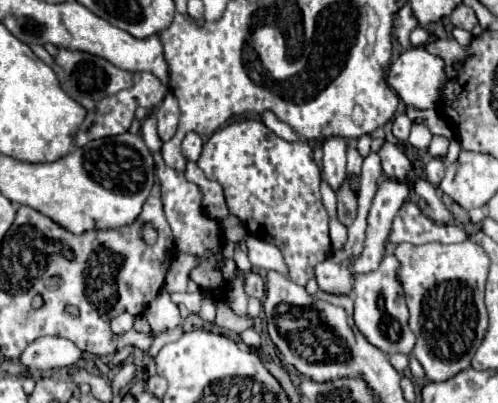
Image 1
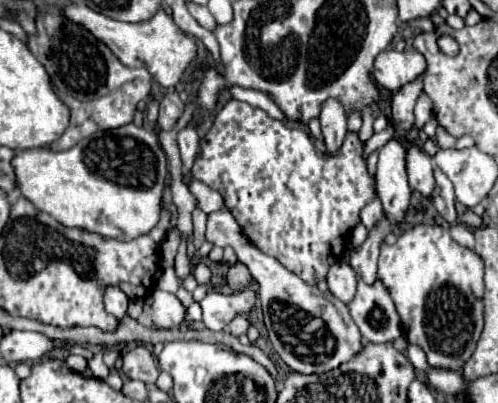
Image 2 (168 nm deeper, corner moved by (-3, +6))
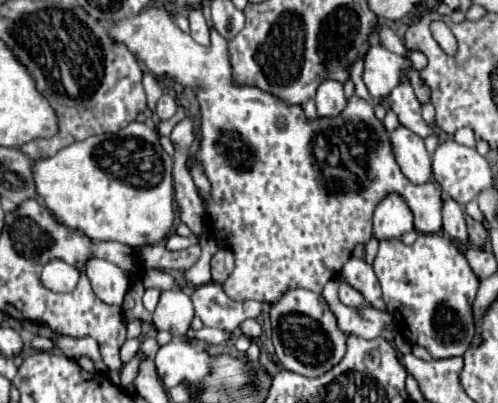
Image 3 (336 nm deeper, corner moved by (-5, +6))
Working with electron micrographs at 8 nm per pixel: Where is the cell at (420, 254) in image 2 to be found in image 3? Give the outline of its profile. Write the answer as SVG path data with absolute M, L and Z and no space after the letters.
M419 233L413 245L381 241L373 269L393 323L411 345L425 347L433 359L459 357L467 351L475 333L471 305L479 279L449 237Z

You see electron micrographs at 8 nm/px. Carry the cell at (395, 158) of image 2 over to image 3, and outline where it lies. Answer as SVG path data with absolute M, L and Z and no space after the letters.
M397 195L385 197L373 213L373 237L377 241L401 239L413 231L413 213Z

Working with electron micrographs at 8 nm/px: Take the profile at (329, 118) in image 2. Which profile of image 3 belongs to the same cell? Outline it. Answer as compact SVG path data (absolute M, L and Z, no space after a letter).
M325 79L325 81L321 81L317 95L315 95L317 115L335 117L337 113L341 113L341 109L345 109L345 101L347 99L343 95L343 85L339 81Z

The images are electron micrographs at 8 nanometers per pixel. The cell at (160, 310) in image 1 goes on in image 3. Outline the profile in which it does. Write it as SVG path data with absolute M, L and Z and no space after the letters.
M179 287L163 291L153 313L153 323L157 329L165 329L171 335L185 335L193 319L193 303L187 293Z

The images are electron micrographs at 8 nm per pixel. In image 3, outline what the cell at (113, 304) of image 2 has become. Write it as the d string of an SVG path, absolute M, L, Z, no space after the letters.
M91 257L85 267L95 295L109 305L121 305L129 289L129 277L117 265L97 257Z

